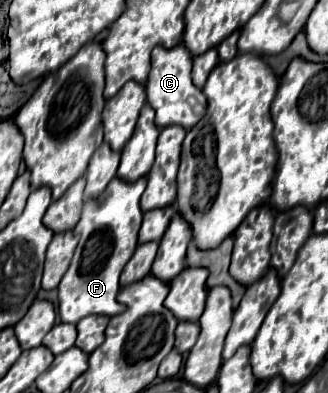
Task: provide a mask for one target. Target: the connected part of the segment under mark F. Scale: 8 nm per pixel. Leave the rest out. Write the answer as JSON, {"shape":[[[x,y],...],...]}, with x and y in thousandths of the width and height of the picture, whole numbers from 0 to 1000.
{"shape":[[[345,453],[345,463],[332,463],[320,494],[296,514],[259,514],[247,560],[223,580],[223,590],[241,595],[241,621],[229,631],[210,687],[180,718],[186,819],[235,824],[271,799],[351,804],[381,789],[357,768],[363,697],[387,662],[405,651],[405,636],[418,631],[418,590],[436,550],[424,529],[424,504],[442,473],[442,453],[424,453],[418,463],[375,463],[363,453]]]}

